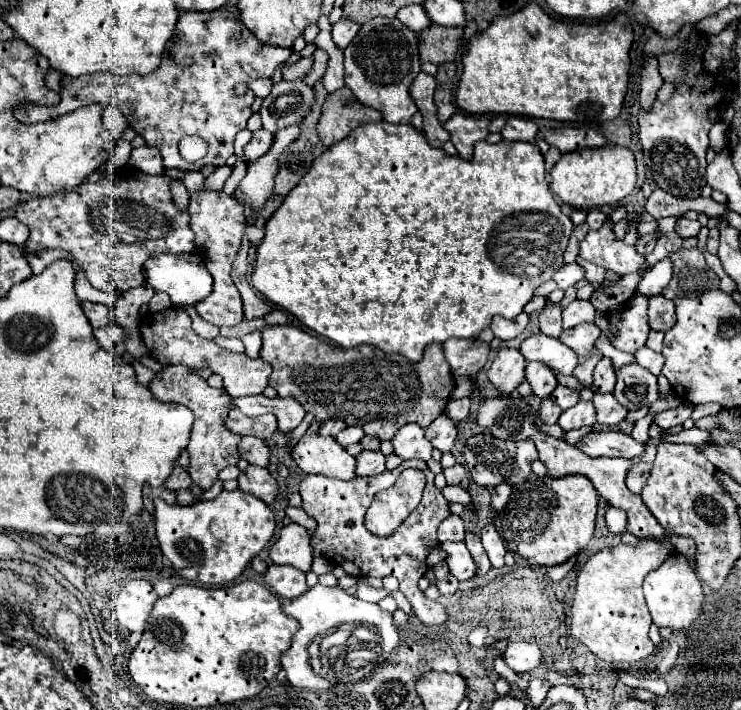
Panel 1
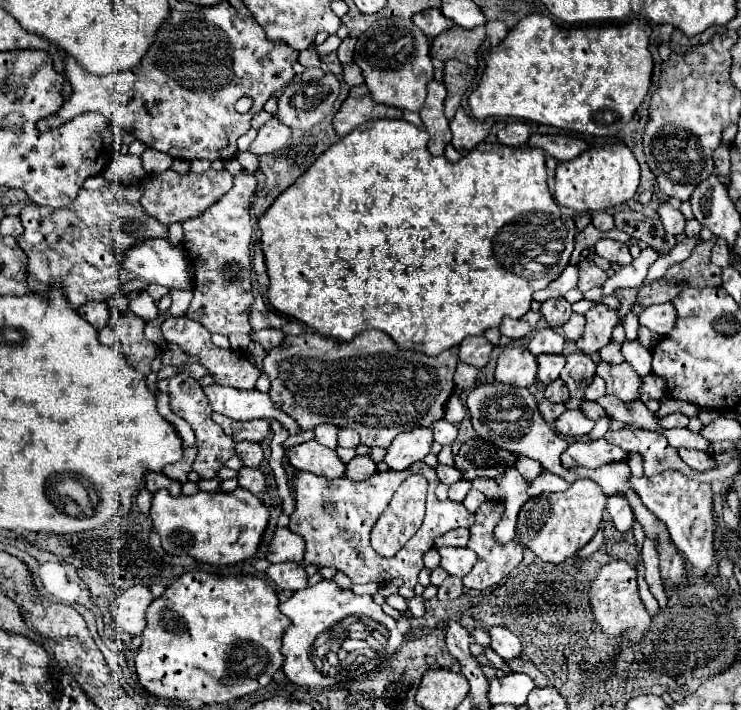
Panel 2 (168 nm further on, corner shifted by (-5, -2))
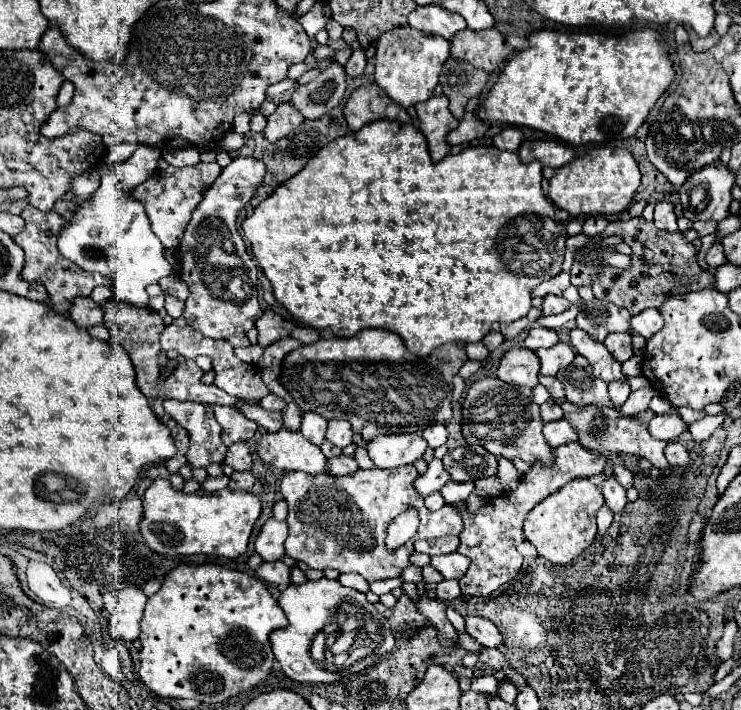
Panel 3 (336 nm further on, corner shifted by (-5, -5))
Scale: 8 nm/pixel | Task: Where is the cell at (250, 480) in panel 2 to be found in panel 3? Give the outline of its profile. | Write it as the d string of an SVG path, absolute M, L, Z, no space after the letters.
M234 472L230 476L230 484L228 488L232 490L250 490L254 486L254 476L252 472Z

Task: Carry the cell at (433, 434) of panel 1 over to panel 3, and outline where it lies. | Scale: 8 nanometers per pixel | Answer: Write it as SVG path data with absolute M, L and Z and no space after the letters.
M436 424L436 426L428 426L428 430L422 430L422 436L428 440L430 448L438 448L438 446L446 444L448 430L444 424Z

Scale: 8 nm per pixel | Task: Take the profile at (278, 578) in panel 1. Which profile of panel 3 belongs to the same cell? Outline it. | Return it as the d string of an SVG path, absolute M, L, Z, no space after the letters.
M264 562L256 574L274 586L290 586L290 568L284 562Z

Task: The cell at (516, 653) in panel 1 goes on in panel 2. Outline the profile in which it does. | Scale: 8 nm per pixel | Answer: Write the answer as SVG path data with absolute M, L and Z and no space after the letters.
M494 625L488 629L488 635L490 635L490 647L502 657L502 659L514 659L522 653L522 645L520 645L520 639L510 633L506 627L500 627L500 625Z

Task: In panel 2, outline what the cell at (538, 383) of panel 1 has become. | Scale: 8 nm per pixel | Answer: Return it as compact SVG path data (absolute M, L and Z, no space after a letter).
M538 355L538 379L548 385L552 383L566 363L564 355Z

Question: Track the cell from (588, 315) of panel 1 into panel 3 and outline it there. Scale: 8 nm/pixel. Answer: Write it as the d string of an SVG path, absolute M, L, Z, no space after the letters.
M580 328L570 330L570 342L584 358L588 358L596 378L604 380L606 384L616 382L616 380L620 380L620 382L626 380L626 376L622 374L622 364L616 362L616 358L612 358L612 354L606 350L606 346L594 342L584 330L580 330Z

